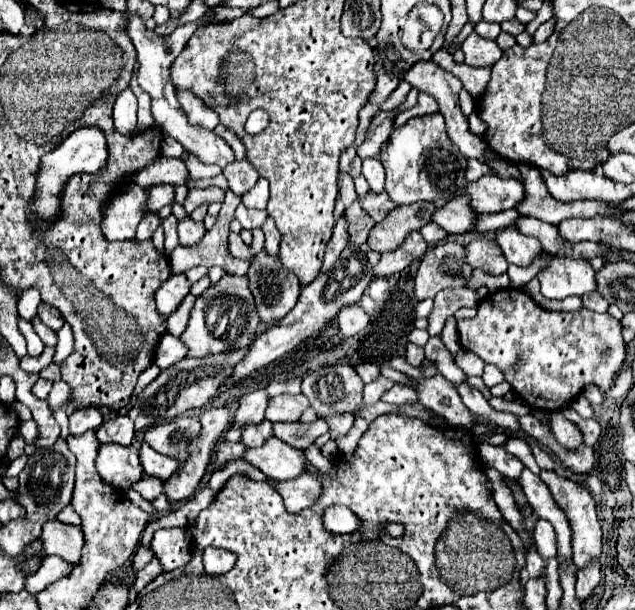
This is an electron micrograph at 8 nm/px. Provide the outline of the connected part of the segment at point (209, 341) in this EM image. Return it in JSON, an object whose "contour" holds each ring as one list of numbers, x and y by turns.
{"contour":[[224,275,218,283,210,285,198,299,190,313,182,341,188,345,188,357,208,357,212,353,224,353,230,349,240,349,250,343,250,337,256,333,260,317,256,313,254,297,248,289,246,277]]}

